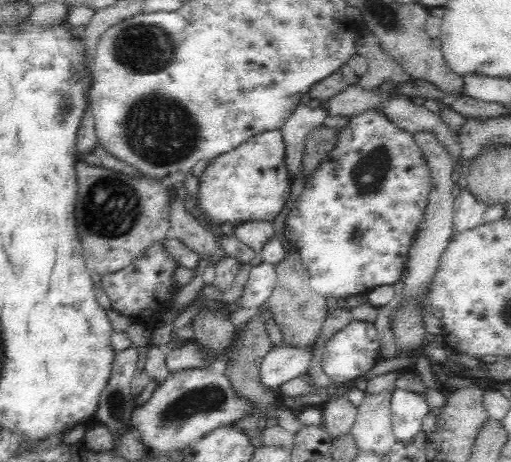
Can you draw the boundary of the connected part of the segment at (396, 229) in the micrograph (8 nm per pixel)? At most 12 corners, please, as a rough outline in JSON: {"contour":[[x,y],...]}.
{"contour":[[351,117],[285,222],[325,299],[403,277],[433,176]]}

